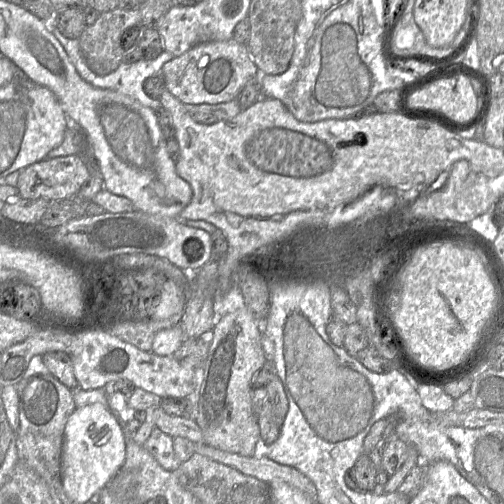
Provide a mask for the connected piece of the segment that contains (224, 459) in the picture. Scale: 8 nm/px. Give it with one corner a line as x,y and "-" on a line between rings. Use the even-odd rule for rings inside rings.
194,443
194,452
267,483
272,480
282,480
317,503
317,490
306,475
293,467
279,464
263,454
246,457
219,450
205,443

